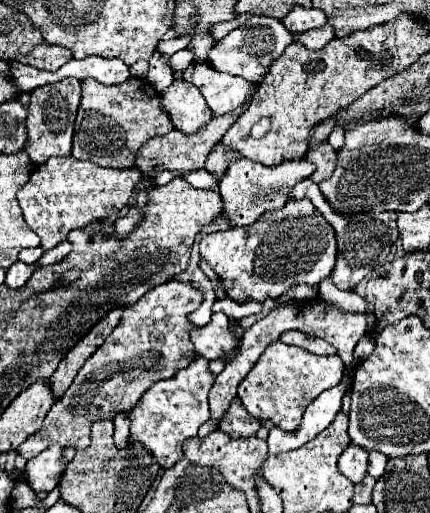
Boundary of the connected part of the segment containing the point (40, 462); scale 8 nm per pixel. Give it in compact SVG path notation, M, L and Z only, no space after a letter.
M51 444L45 452L27 462L29 486L35 492L51 492L59 484L65 466L67 464L63 462L63 446Z

